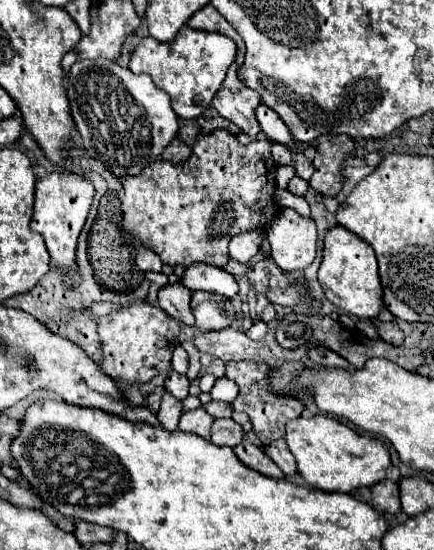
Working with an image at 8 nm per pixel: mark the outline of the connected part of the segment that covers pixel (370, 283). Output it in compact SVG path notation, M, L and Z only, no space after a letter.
M334 226L328 230L324 240L324 258L318 270L318 282L324 288L326 298L342 308L346 314L358 316L362 320L372 320L384 308L384 292L378 276L378 264L374 250L356 234L350 234L342 226Z

